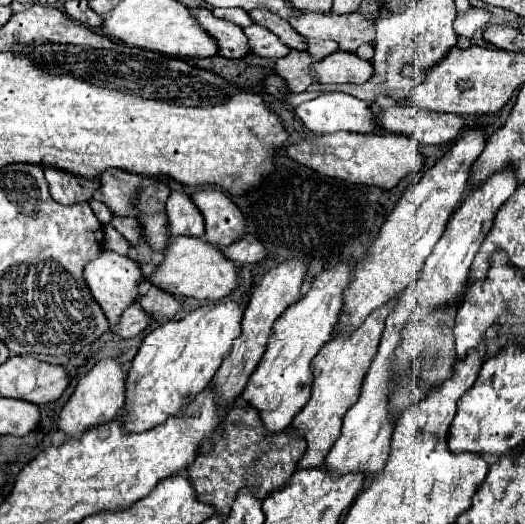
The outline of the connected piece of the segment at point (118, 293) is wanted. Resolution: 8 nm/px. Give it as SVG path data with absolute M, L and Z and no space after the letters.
M104 251L102 257L90 261L88 267L84 269L84 277L88 281L88 287L90 287L92 295L94 295L94 299L104 309L110 325L118 323L122 313L124 313L124 307L130 307L136 301L136 297L140 297L138 287L146 279L136 261L132 261L130 257L122 257L122 255L114 253L114 251Z

